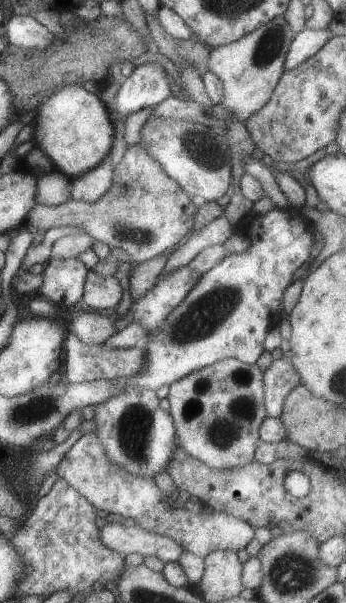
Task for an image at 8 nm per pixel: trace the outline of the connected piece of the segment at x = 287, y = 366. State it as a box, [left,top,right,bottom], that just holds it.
[263,359,300,417]

